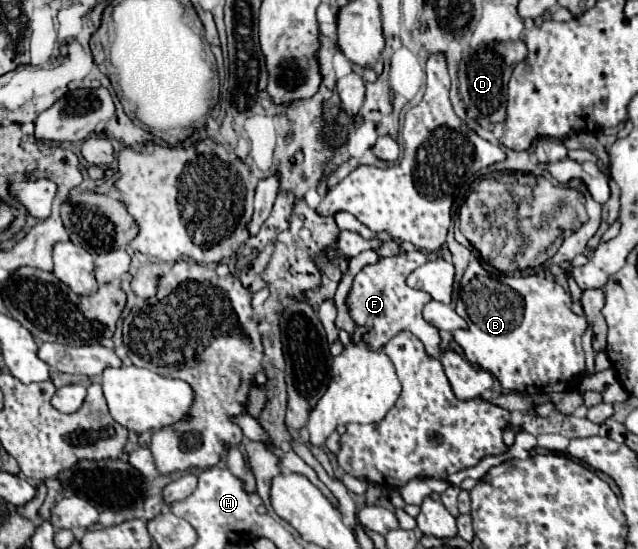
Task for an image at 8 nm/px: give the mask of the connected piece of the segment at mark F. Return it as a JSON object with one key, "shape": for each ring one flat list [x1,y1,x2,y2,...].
{"shape":[[406,251,392,255,392,257,380,257,376,265,366,265,352,283,352,289,346,297,346,305,350,311,352,321,356,327,366,327,364,341,370,349,382,349,396,333,408,329,412,331,426,347,426,353,434,359,440,359,442,347,440,347,440,333,434,325,428,325,422,319,422,307,430,301,430,295,424,291,416,291,406,287,408,273,414,271,414,267,426,263,426,255,422,251]]}

